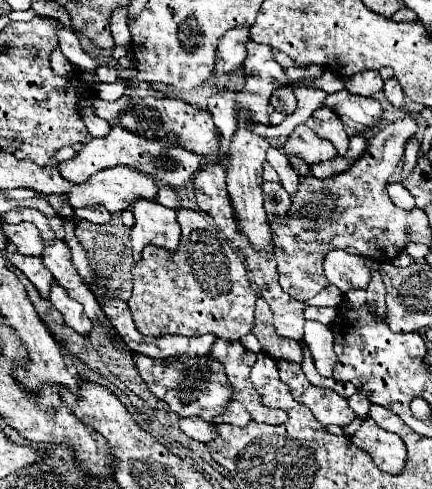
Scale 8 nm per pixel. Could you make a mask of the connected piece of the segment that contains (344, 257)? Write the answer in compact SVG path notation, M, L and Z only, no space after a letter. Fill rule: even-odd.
M332 250L324 260L324 276L344 294L352 288L368 288L370 272L364 258L344 250Z

